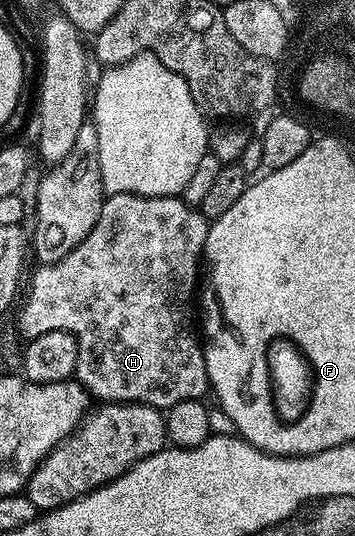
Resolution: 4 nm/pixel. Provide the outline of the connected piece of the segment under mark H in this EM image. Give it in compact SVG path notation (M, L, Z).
M128 192L108 195L97 226L89 230L89 238L69 250L61 262L36 267L19 312L22 339L29 341L51 330L72 332L79 341L74 379L94 399L96 396L96 401L148 404L150 408L166 410L177 406L177 402L203 400L211 383L197 327L197 304L191 299L197 296L195 279L201 276L208 227L202 211L179 196L138 196Z

